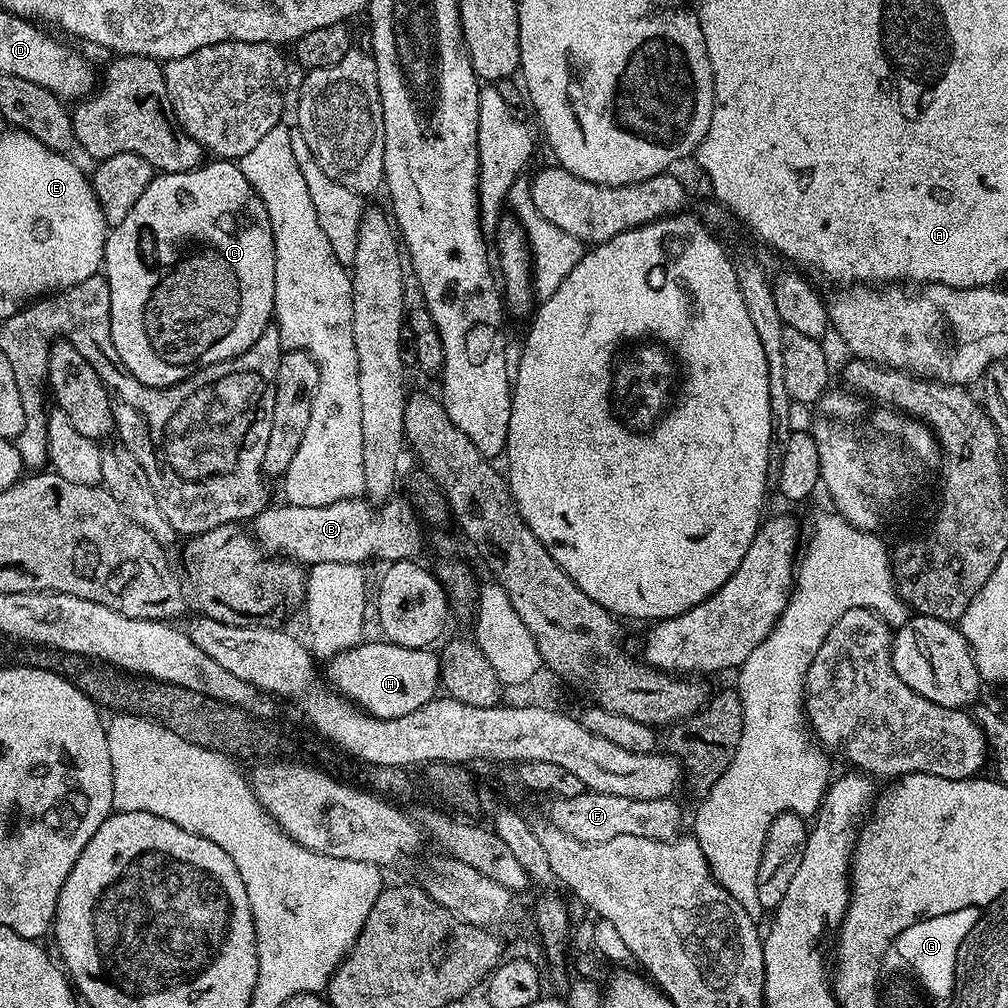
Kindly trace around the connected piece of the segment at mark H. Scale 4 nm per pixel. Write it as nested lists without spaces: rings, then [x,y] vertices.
[[[383,638],[370,640],[327,661],[328,680],[341,697],[347,698],[357,709],[383,720],[402,718],[402,714],[410,714],[410,710],[418,710],[418,706],[437,699],[442,685],[440,657],[435,651],[389,644]]]

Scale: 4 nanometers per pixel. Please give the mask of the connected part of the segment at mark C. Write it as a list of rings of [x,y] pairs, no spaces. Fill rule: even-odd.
[[[212,158],[200,165],[199,168],[190,170],[189,172],[165,172],[163,174],[153,175],[150,186],[146,186],[146,190],[142,190],[142,198],[138,198],[138,202],[134,202],[134,210],[130,210],[130,214],[126,218],[122,218],[120,224],[115,225],[108,233],[108,241],[104,244],[104,262],[102,265],[102,275],[110,286],[110,338],[114,342],[114,350],[118,350],[118,358],[120,364],[134,378],[138,378],[138,382],[142,382],[151,388],[168,388],[171,384],[177,384],[186,379],[187,376],[197,372],[199,368],[205,368],[207,364],[217,364],[218,362],[226,362],[230,358],[234,358],[238,354],[242,354],[246,350],[250,350],[250,346],[254,346],[254,342],[258,342],[258,338],[262,334],[262,330],[266,330],[268,324],[274,320],[274,262],[276,255],[274,254],[274,238],[272,237],[272,227],[270,226],[270,218],[266,214],[266,206],[262,202],[262,198],[254,190],[254,186],[250,186],[250,182],[246,178],[246,174],[242,174],[239,163],[226,160],[223,158]]]

